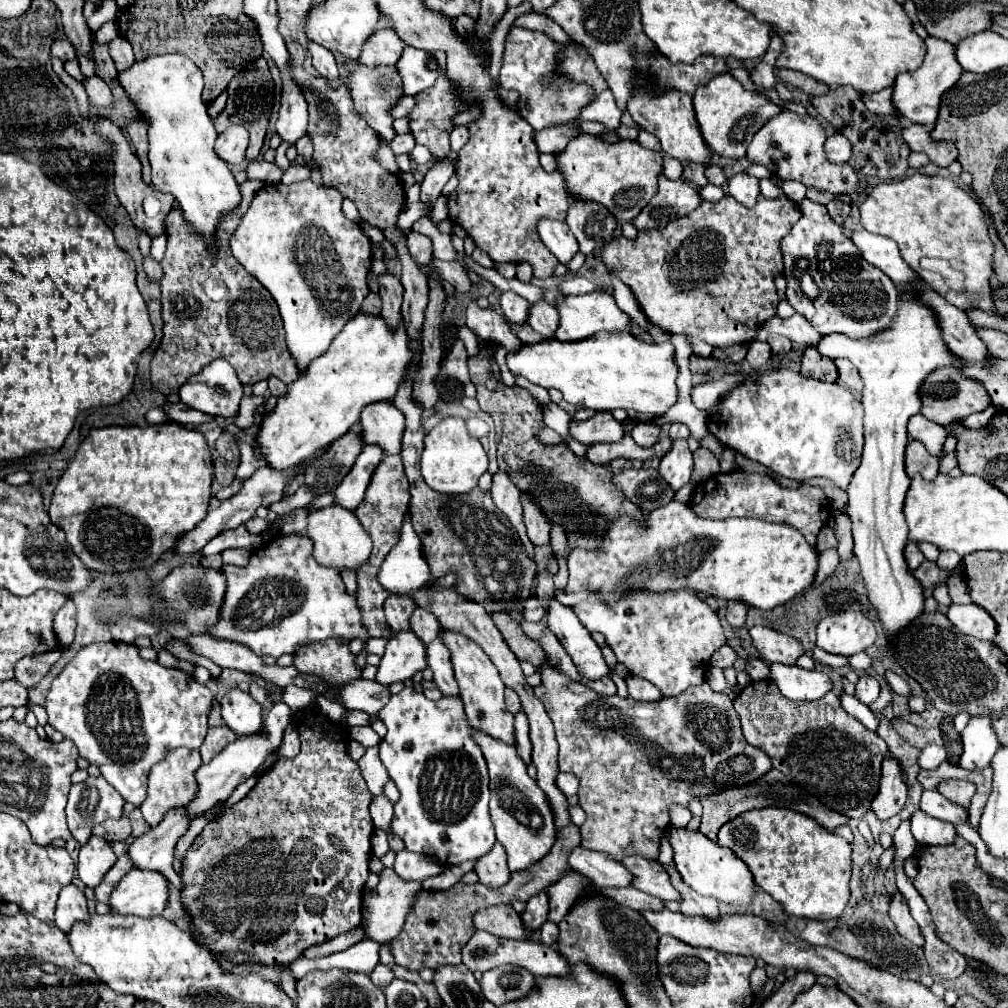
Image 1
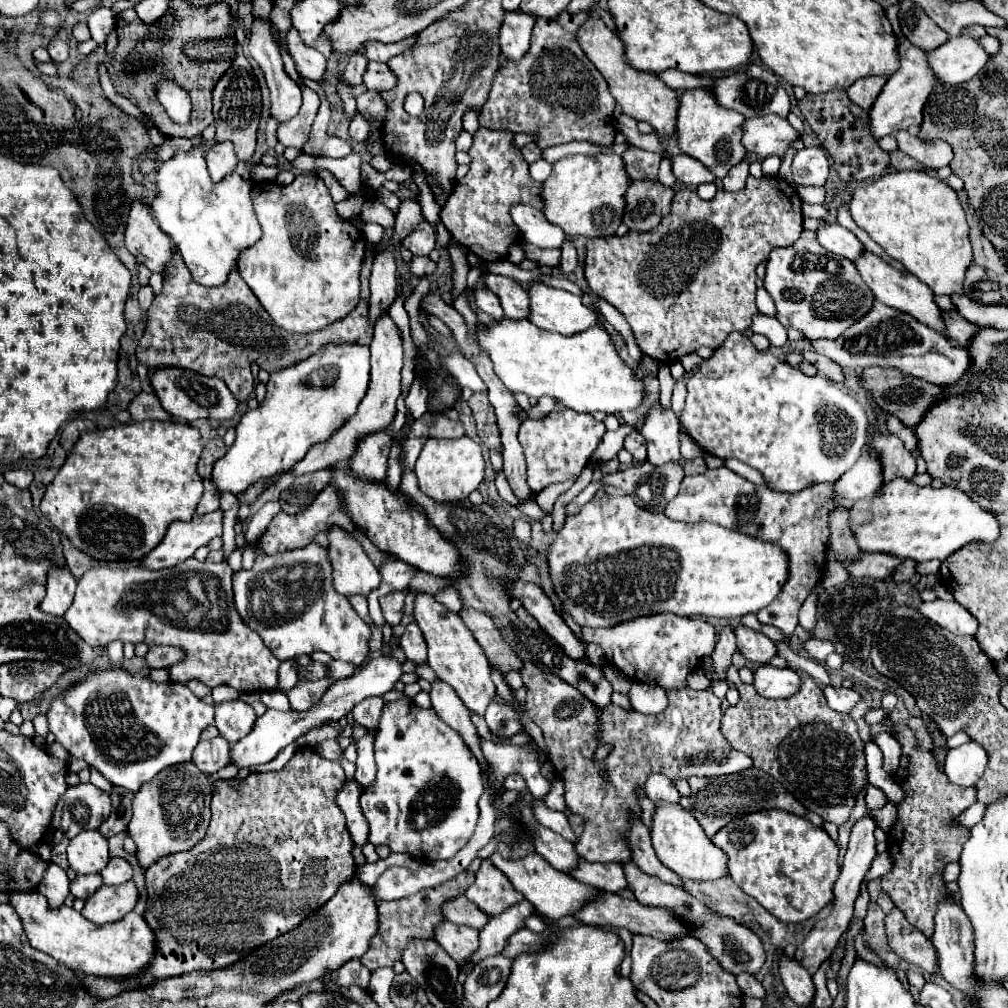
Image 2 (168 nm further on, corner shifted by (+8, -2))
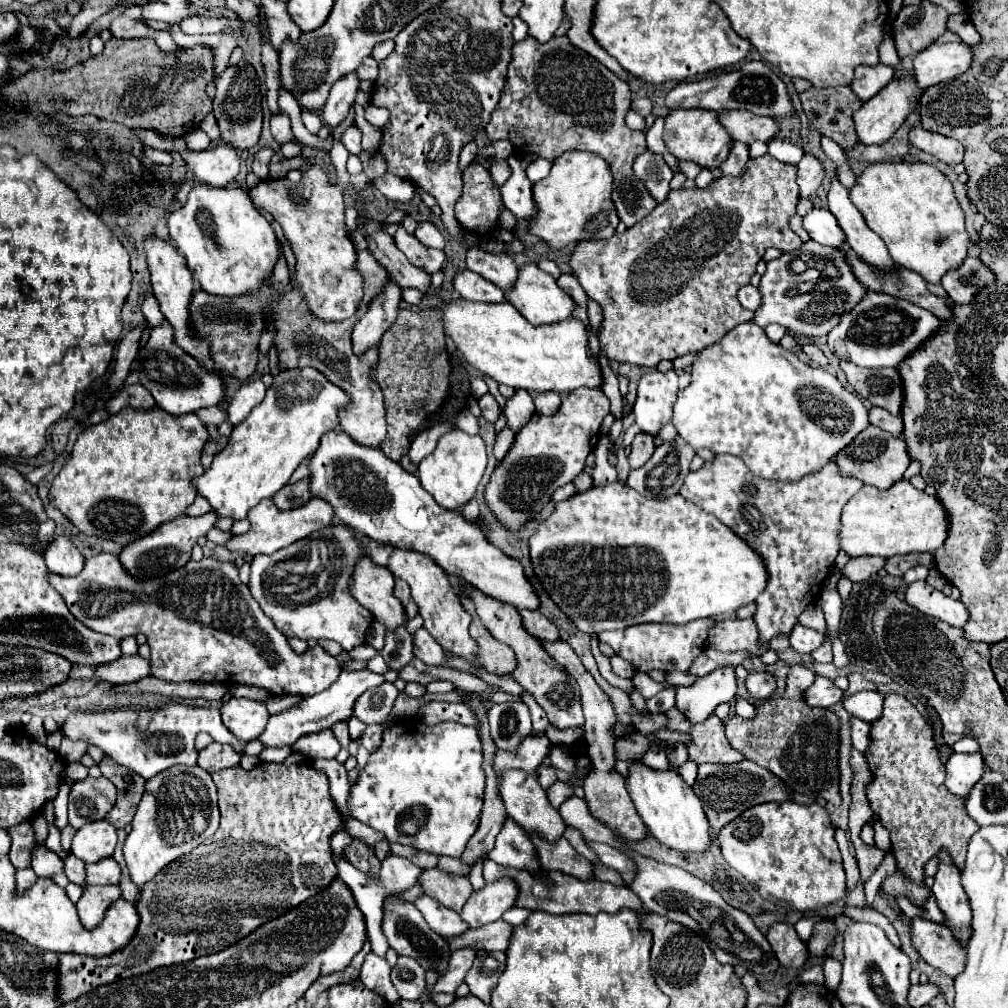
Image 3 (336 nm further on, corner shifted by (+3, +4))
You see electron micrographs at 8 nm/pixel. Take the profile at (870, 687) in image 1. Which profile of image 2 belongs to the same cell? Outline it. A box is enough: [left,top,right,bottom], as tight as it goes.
[823,687,861,713]

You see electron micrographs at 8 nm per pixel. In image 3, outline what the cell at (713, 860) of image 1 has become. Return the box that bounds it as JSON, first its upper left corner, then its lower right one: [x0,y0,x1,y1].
[626,761,710,851]

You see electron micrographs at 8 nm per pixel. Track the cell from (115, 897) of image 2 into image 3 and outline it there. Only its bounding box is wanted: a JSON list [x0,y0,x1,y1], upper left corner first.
[76,885,120,929]

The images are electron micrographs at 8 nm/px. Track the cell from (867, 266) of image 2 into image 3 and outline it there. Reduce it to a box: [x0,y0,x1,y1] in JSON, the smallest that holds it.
[828,177,896,269]

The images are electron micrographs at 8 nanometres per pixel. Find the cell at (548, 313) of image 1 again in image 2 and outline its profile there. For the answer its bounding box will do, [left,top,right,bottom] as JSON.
[485,275,529,321]

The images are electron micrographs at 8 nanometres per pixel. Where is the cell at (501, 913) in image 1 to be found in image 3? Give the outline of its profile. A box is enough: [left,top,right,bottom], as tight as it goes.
[418,867,468,913]

